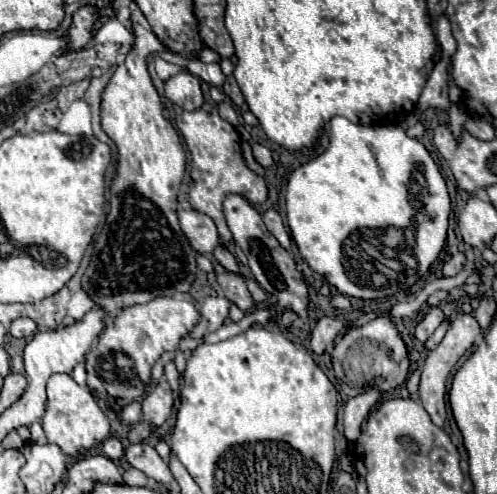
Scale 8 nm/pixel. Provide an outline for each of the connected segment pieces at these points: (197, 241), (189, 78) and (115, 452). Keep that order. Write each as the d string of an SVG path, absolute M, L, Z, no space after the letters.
M181 207L177 209L177 215L187 241L197 253L211 253L219 245L217 227L207 215L197 213L193 209L181 209Z
M181 71L175 77L171 77L169 81L165 81L165 95L167 95L167 99L171 99L175 105L183 107L185 111L199 109L205 103L203 91L201 91L201 81L199 81L199 77L191 75L189 71Z
M107 437L103 441L103 453L109 457L109 459L119 459L123 455L123 445L119 439L115 437Z

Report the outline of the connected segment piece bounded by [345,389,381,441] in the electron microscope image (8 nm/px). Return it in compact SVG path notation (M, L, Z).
M377 389L373 391L363 391L357 397L351 397L345 403L345 437L349 441L355 441L361 433L361 425L365 421L365 417L369 415L371 407L379 401L381 393Z

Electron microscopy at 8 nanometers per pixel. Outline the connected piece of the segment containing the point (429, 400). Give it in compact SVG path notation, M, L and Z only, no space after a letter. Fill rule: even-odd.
M461 313L457 315L443 341L439 343L439 347L435 351L431 351L425 359L425 365L423 365L423 373L421 373L421 383L419 383L419 397L421 397L421 403L425 407L425 411L429 413L431 421L437 425L437 427L443 427L445 423L445 417L447 417L447 411L445 411L445 389L447 389L447 377L451 373L451 369L455 367L455 363L465 355L465 351L469 351L475 343L475 339L479 337L481 333L481 327L477 325L477 319L473 315L467 315L467 313Z

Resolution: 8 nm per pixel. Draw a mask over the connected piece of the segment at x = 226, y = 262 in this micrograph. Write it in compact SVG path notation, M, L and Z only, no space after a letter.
M219 245L219 247L213 251L213 255L215 255L215 259L217 259L227 271L233 271L233 273L239 271L239 265L237 265L235 257L233 257L233 255L229 253L229 249L225 249L223 245Z

